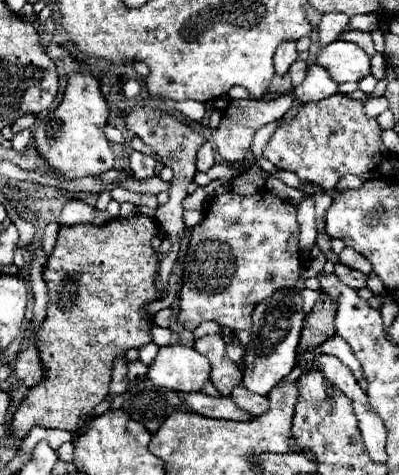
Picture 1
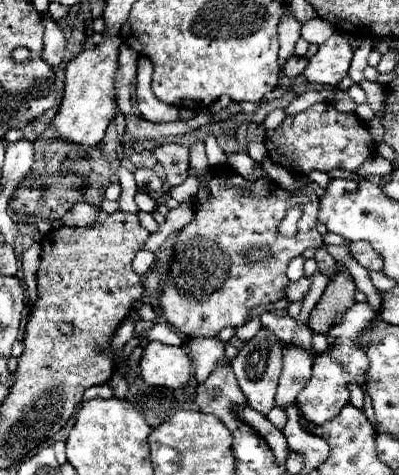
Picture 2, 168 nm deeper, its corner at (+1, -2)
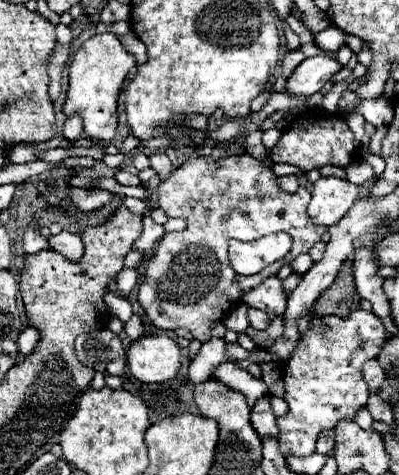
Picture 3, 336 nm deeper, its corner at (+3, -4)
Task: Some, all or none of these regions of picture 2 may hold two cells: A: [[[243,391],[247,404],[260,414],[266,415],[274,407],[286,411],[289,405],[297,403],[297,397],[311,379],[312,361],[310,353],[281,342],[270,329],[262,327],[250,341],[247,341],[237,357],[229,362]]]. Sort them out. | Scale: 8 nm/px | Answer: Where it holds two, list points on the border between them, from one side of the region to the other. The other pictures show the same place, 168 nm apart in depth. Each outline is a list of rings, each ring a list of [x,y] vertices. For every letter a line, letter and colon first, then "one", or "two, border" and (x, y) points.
A: two, border (286, 344), (282, 349), (282, 370), (278, 376), (275, 389), (274, 406)

